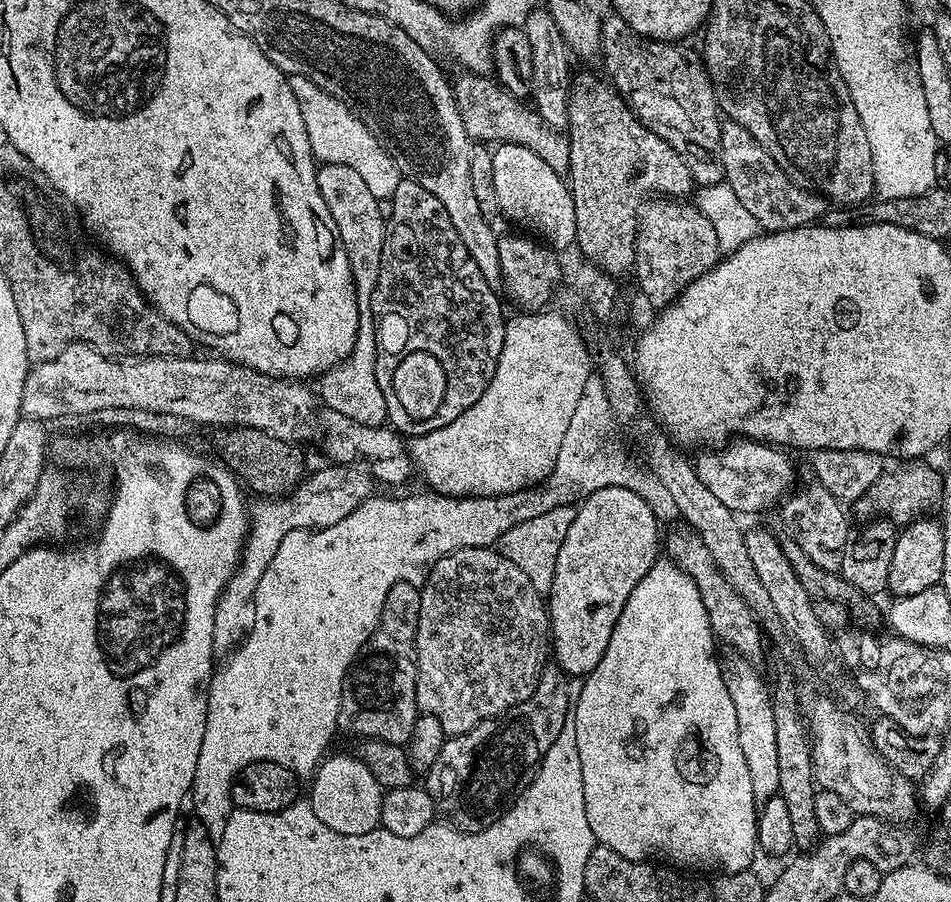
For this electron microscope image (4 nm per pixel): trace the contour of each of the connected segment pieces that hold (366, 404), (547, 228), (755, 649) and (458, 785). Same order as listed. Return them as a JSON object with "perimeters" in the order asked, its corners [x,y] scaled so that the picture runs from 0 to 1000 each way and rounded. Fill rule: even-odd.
{"perimeters":[[[[336,182],[332,187],[332,196],[334,197],[334,211],[343,224],[343,233],[347,233],[349,248],[353,252],[353,261],[356,262],[366,283],[374,318],[376,353],[379,354],[372,388],[359,404],[352,404],[335,418],[336,435],[334,430],[334,439],[341,452],[355,455],[355,459],[364,459],[364,463],[372,463],[372,468],[381,468],[381,472],[401,472],[407,467],[408,460],[406,459],[406,441],[402,441],[402,428],[397,428],[395,418],[395,356],[397,353],[391,343],[391,318],[397,313],[397,304],[402,295],[402,273],[406,264],[406,235],[405,232],[400,232],[403,231],[401,223],[395,222],[393,215],[389,215],[385,201],[368,184]]],[[[525,159],[517,167],[517,191],[519,193],[519,207],[526,235],[538,244],[562,255],[570,263],[581,276],[590,277],[597,272],[605,269],[607,262],[607,242],[604,234],[604,222],[600,207],[590,195],[590,192],[583,190],[574,182],[568,173],[554,166],[551,162],[542,159]]],[[[714,583],[700,594],[700,612],[706,620],[710,621],[713,629],[721,635],[734,650],[734,659],[738,659],[738,672],[742,672],[742,681],[747,685],[749,704],[753,706],[758,715],[774,722],[784,728],[785,732],[799,734],[803,727],[804,702],[801,693],[795,686],[795,682],[780,667],[780,659],[763,645],[759,632],[751,623],[747,610],[742,610],[742,601],[738,601],[736,593],[722,583]]],[[[577,734],[570,743],[562,769],[553,774],[553,778],[543,780],[527,794],[509,798],[485,816],[468,819],[461,840],[456,840],[456,849],[452,849],[448,857],[448,873],[460,901],[470,912],[484,922],[506,922],[511,920],[511,916],[524,911],[524,907],[528,907],[528,902],[537,896],[563,860],[564,853],[568,850],[568,841],[574,836],[574,831],[578,831],[578,823],[583,823],[583,818],[587,818],[587,814],[598,802],[597,761],[598,755],[593,744],[584,734]]]]}

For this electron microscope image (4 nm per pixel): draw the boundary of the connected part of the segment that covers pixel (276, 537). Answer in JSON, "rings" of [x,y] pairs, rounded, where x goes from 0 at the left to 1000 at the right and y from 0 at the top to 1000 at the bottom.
{"rings":[[[348,512],[342,516],[333,523],[325,522],[315,538],[302,550],[273,552],[268,555],[269,560],[264,560],[261,594],[254,604],[252,626],[238,645],[225,676],[225,724],[243,724],[267,694],[267,659],[271,654],[271,645],[275,645],[275,636],[280,636],[280,627],[284,627],[284,619],[288,619],[292,605],[297,605],[297,596],[301,596],[301,592],[314,585],[331,588],[351,583],[351,579],[360,579],[364,570],[381,561],[381,557],[392,549],[392,529],[388,524],[387,529],[382,518]]]}

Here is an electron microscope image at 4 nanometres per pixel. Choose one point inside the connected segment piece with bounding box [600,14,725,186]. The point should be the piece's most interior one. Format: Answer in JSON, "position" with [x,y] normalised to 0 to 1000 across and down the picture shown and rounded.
{"position":[701,96]}

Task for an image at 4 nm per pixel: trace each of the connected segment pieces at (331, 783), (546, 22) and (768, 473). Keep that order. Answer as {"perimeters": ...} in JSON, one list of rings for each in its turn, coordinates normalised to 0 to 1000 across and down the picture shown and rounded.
{"perimeters":[[[[372,836],[347,838],[338,841],[327,861],[326,890],[330,902],[334,902],[334,911],[347,916],[347,920],[355,925],[385,925],[401,917],[405,875],[400,873],[397,863],[393,863],[393,858],[389,858],[387,850]]],[[[565,7],[551,21],[550,33],[553,42],[557,42],[557,60],[559,61],[559,101],[558,114],[563,124],[569,129],[573,139],[580,143],[593,144],[597,141],[597,99],[604,83],[604,74],[597,68],[599,54],[594,49],[583,20],[576,10]]],[[[770,486],[760,494],[752,499],[740,499],[736,507],[731,507],[730,518],[736,533],[746,540],[747,544],[758,557],[775,570],[781,568],[799,568],[811,559],[819,560],[834,544],[837,532],[837,519],[828,500],[819,494],[813,494],[807,490],[788,488],[785,486]]]]}

